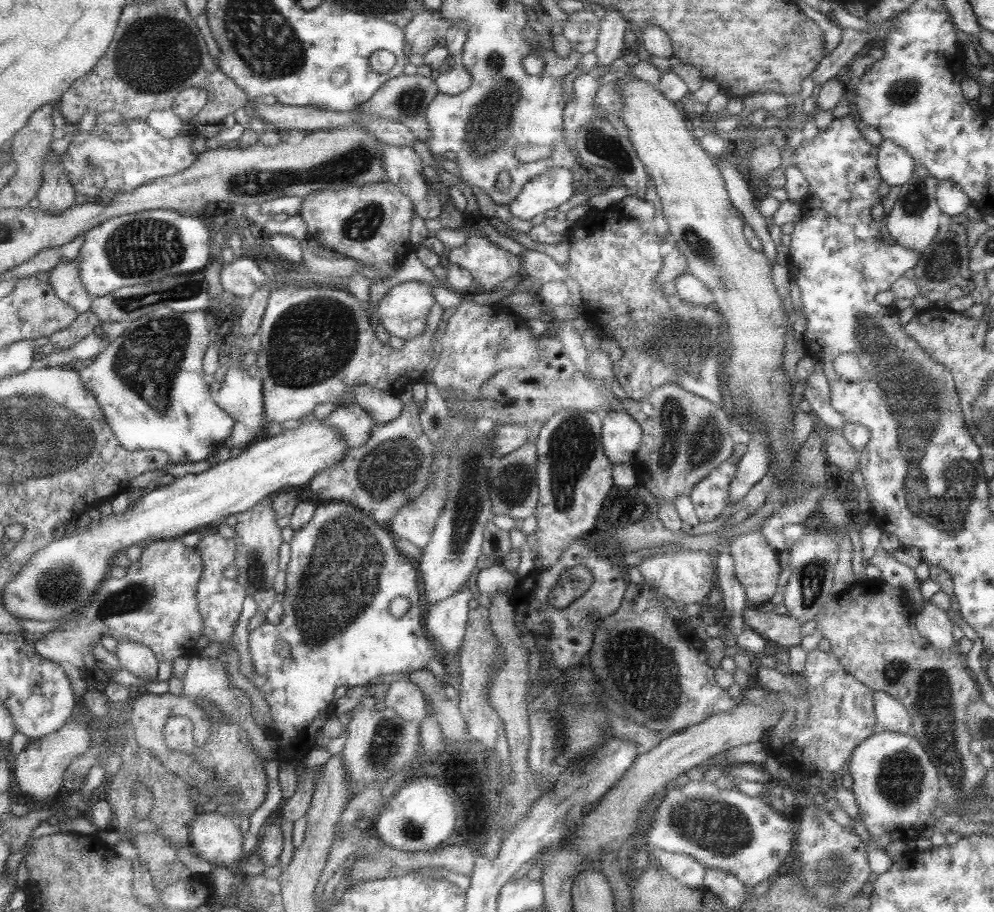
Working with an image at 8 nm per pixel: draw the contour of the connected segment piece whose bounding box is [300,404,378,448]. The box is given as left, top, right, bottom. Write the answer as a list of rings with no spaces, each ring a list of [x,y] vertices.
[[[347,404],[337,406],[325,419],[317,419],[313,414],[304,416],[301,423],[323,421],[331,425],[344,436],[350,448],[363,446],[370,441],[378,422],[359,405]]]

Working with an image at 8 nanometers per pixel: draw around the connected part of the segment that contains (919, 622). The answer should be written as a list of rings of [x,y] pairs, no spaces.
[[[929,599],[924,600],[924,607],[914,618],[919,636],[925,638],[935,650],[949,650],[956,642],[951,637],[952,624],[950,612],[931,605]]]

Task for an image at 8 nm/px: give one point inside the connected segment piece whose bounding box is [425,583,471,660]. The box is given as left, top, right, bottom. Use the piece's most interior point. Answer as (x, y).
(445, 621)

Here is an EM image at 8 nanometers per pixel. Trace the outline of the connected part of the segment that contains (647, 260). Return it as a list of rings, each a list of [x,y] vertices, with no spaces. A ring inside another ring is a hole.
[[[618,206],[602,211],[589,210],[577,222],[567,228],[569,240],[567,270],[557,274],[559,278],[572,279],[578,284],[581,294],[581,314],[587,324],[598,331],[600,338],[609,332],[621,349],[621,358],[612,362],[612,373],[625,392],[627,399],[634,401],[653,396],[655,389],[668,382],[695,396],[721,406],[726,397],[723,380],[719,377],[719,354],[723,353],[717,328],[723,323],[722,316],[713,306],[695,306],[680,301],[675,294],[663,295],[660,286],[655,286],[655,275],[662,264],[659,247],[663,243],[655,231],[643,228],[630,216],[619,212]]]

